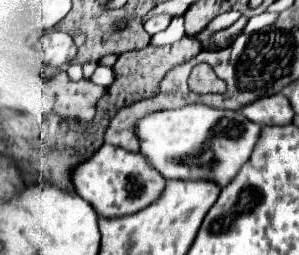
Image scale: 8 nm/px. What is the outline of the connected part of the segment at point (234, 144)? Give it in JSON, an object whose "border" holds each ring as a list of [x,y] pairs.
{"border":[[[203,104],[155,112],[137,124],[137,136],[141,140],[139,150],[167,180],[211,180],[219,184],[219,188],[227,186],[249,160],[259,134],[261,126],[247,120],[241,112],[217,110]]]}

